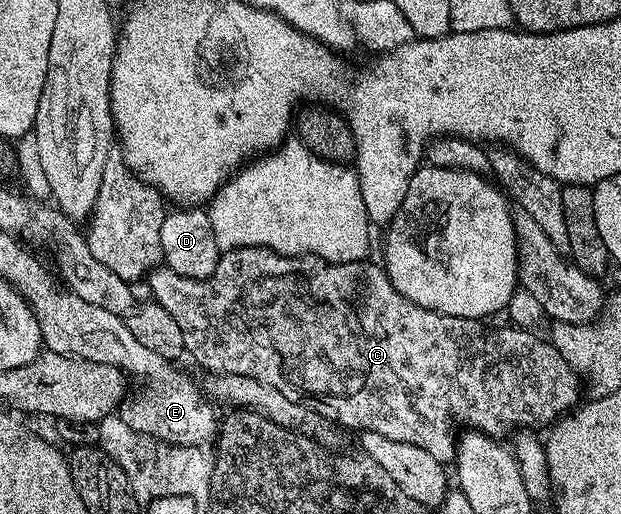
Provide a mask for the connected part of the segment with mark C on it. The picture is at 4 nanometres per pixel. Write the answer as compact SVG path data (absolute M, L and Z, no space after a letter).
M257 245L250 247L238 247L237 249L225 249L218 259L218 267L214 275L206 280L190 279L186 275L178 275L178 271L167 267L157 267L148 274L146 284L152 292L151 300L160 305L166 311L170 311L171 317L178 322L182 330L182 343L184 352L190 358L193 357L204 369L209 369L209 374L229 373L230 375L246 375L250 379L258 379L274 391L280 391L294 403L306 406L325 420L340 425L357 425L357 430L386 435L386 439L398 439L398 443L414 443L422 447L422 451L430 451L434 459L448 463L454 457L454 437L444 425L420 425L420 397L437 405L444 413L449 413L456 421L468 425L469 430L485 433L487 437L495 439L503 438L503 433L511 434L516 431L532 431L535 425L551 426L553 422L564 416L581 400L582 381L576 370L572 369L566 359L557 351L551 340L539 341L528 331L521 331L515 327L508 329L484 329L485 322L480 319L466 319L454 315L442 315L438 311L430 311L426 307L418 307L406 295L402 295L390 283L388 274L379 264L371 265L371 260L351 261L327 261L316 257L313 253L304 253L301 257L286 257L283 253L275 253L272 249L263 249Z

